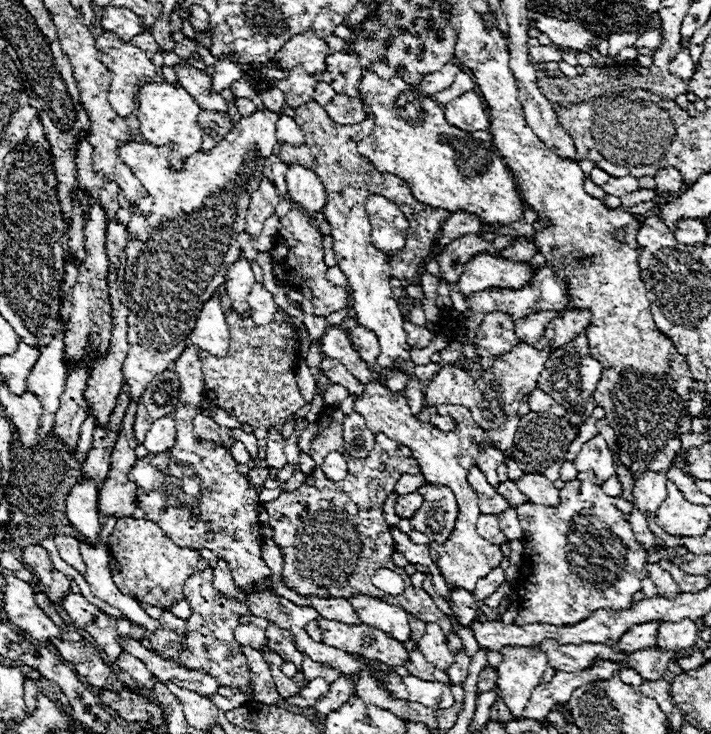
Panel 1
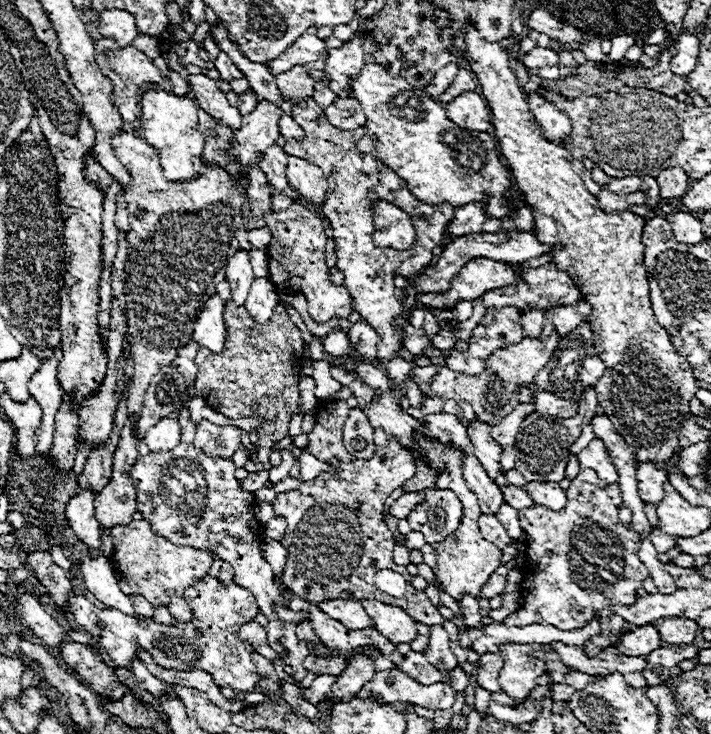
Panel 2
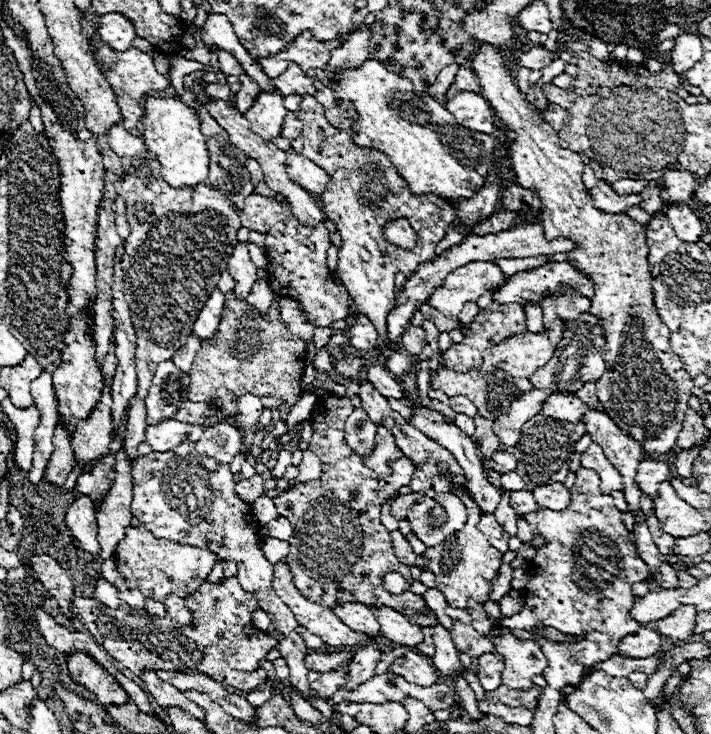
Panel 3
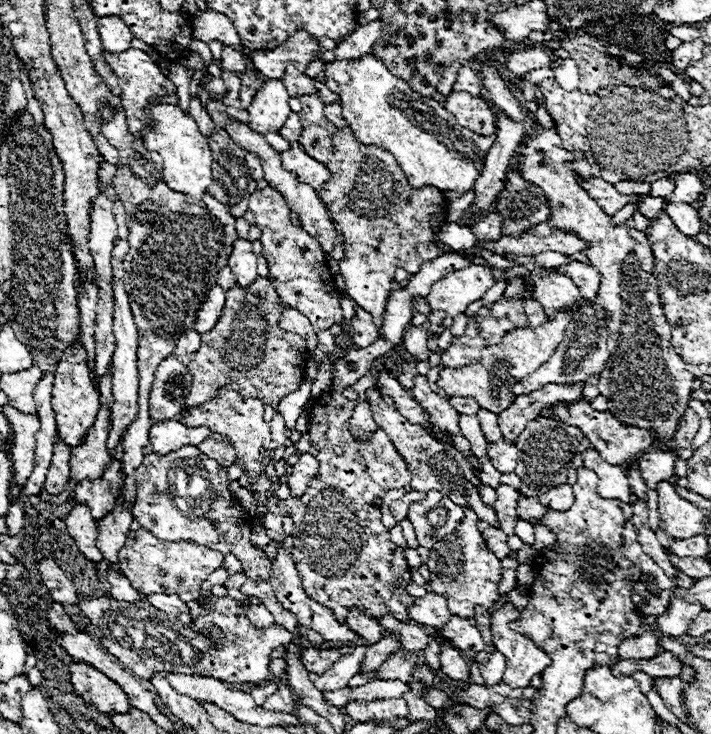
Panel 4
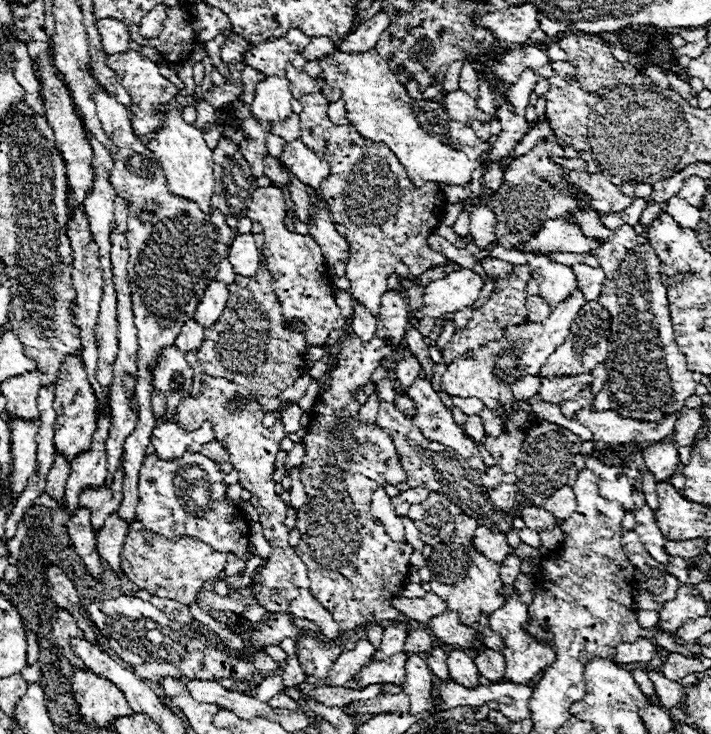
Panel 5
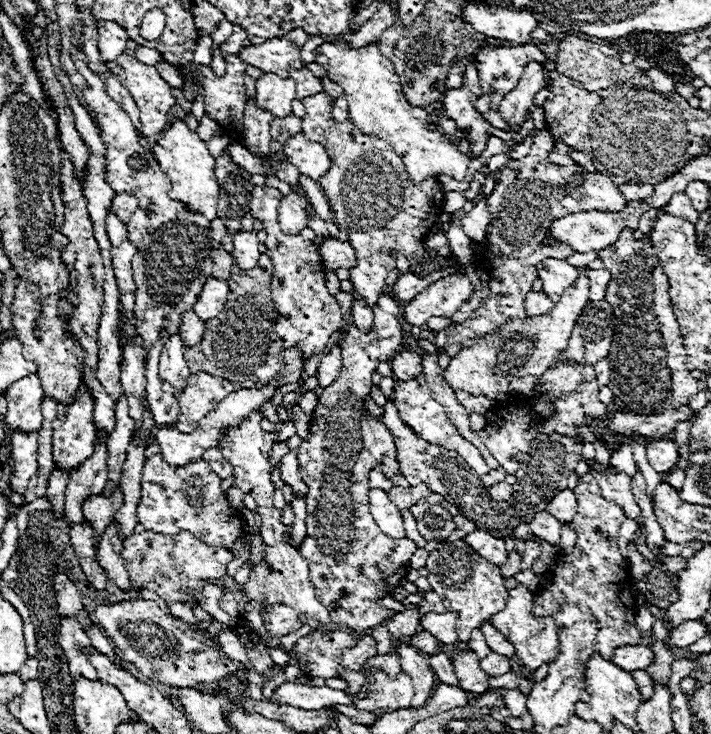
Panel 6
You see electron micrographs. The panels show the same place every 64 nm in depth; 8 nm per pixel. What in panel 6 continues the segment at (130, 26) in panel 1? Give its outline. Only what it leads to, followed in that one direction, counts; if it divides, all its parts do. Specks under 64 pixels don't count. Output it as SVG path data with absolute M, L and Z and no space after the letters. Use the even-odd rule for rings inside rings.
M108 20L98 22L98 48L102 62L116 60L126 50L126 42L128 34L124 32L124 28Z

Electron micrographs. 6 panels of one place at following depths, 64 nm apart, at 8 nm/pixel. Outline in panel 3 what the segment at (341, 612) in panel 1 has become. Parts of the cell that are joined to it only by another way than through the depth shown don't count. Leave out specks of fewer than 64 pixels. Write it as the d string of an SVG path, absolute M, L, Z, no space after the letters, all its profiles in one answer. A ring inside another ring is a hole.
M352 602L352 604L344 604L344 606L336 606L334 612L336 612L336 616L340 616L340 620L344 620L344 624L348 624L348 628L362 632L370 638L380 636L380 624L374 618L372 610L366 608L364 604Z

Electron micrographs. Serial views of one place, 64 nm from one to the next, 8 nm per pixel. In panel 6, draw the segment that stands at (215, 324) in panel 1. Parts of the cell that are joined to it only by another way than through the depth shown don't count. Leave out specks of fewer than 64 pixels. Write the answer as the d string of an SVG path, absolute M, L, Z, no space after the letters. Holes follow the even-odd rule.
M208 278L204 282L200 298L196 300L196 306L194 306L196 314L202 320L210 320L210 318L218 316L220 310L224 308L226 296L228 296L228 282L218 280L218 278Z

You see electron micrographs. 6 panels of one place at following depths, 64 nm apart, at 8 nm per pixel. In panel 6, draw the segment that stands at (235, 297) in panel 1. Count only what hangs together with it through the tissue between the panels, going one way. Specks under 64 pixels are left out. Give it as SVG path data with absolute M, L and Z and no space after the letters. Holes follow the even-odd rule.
M240 230L234 236L234 250L232 250L234 262L238 262L244 270L254 268L258 264L258 258L260 258L258 246L260 246L260 242L258 242L258 232L256 230L252 230L252 232Z

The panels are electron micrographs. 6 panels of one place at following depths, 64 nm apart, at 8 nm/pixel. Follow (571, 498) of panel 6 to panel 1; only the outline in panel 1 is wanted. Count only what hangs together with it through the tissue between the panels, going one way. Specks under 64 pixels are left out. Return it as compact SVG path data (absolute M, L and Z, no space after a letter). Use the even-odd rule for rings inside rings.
M524 474L516 484L520 492L524 492L528 500L534 504L542 504L542 506L560 504L560 490L554 486L554 482L546 480L540 474Z

